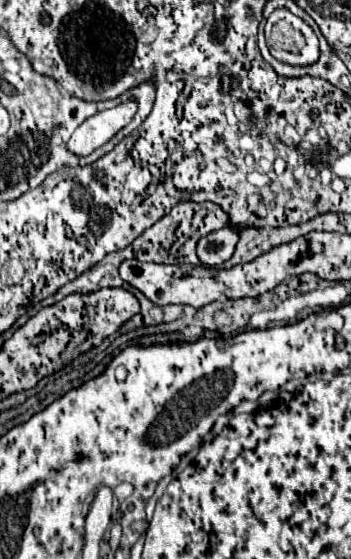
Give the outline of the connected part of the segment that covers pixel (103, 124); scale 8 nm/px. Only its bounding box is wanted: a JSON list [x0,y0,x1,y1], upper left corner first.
[67,102,137,156]

